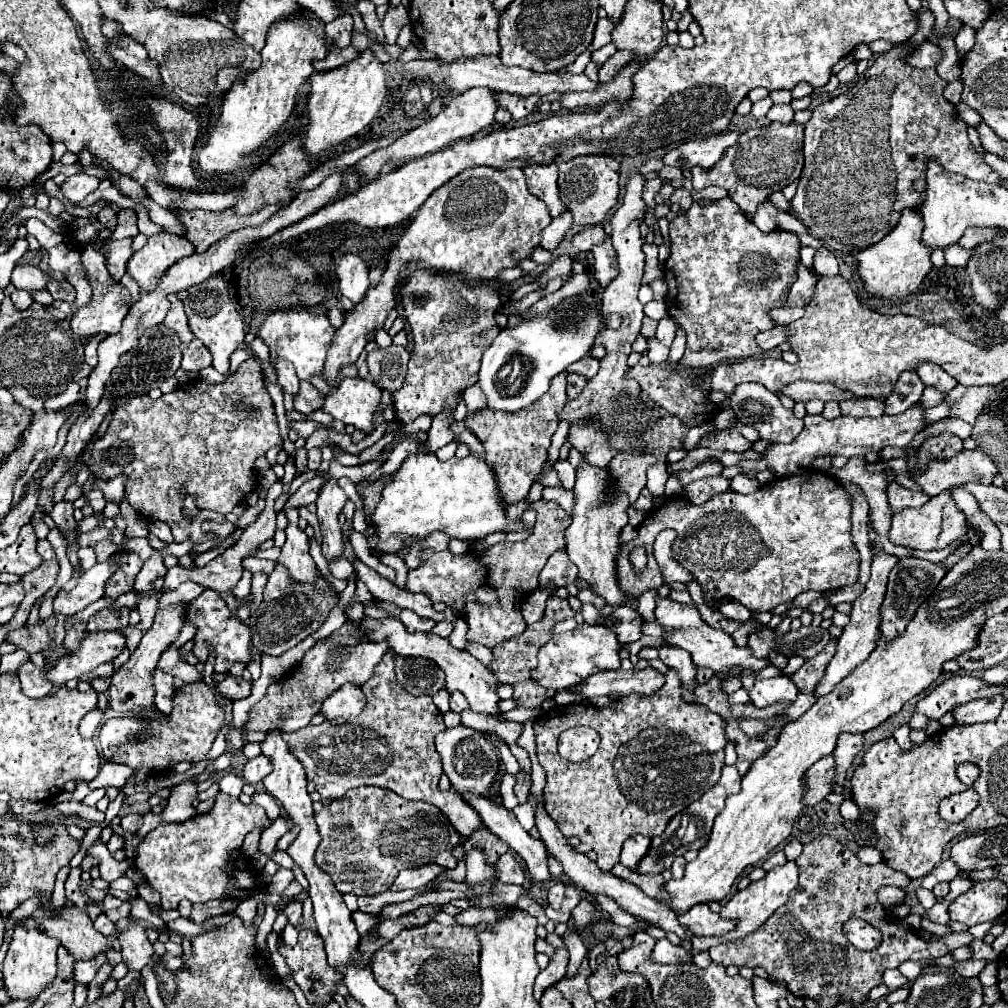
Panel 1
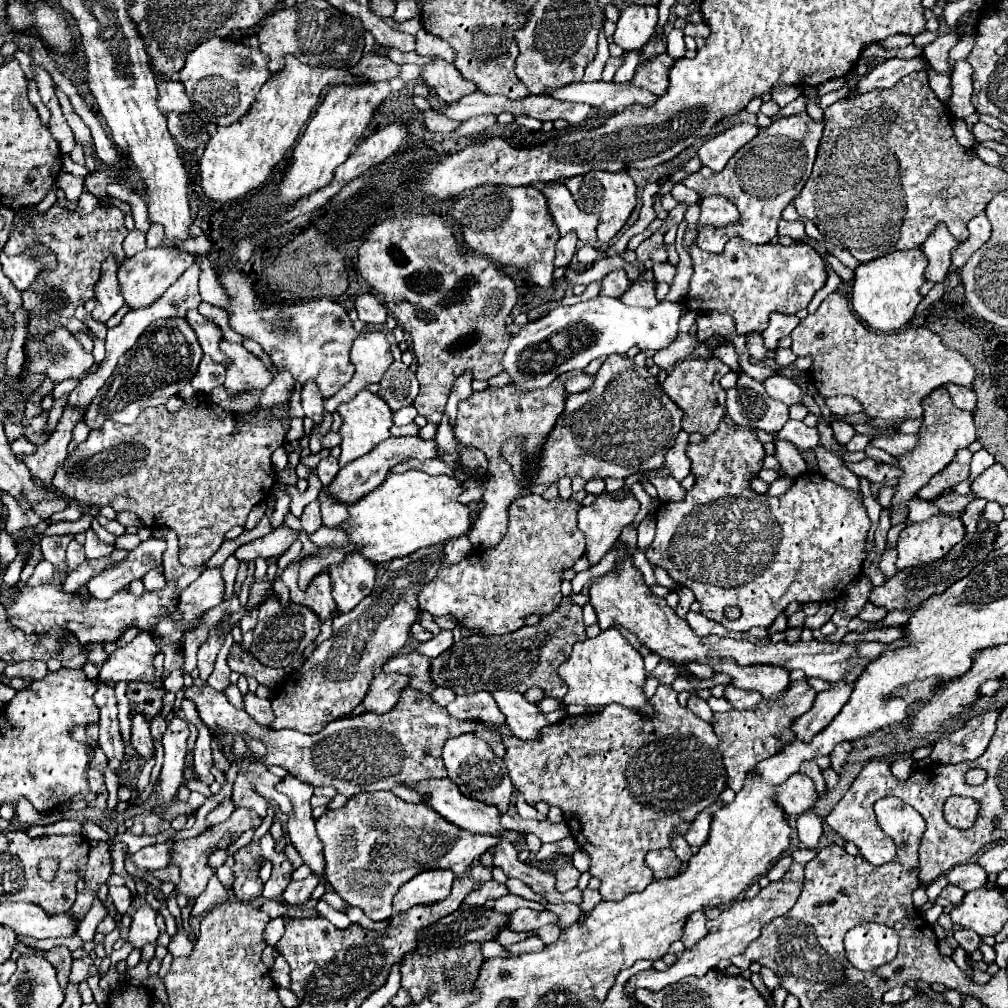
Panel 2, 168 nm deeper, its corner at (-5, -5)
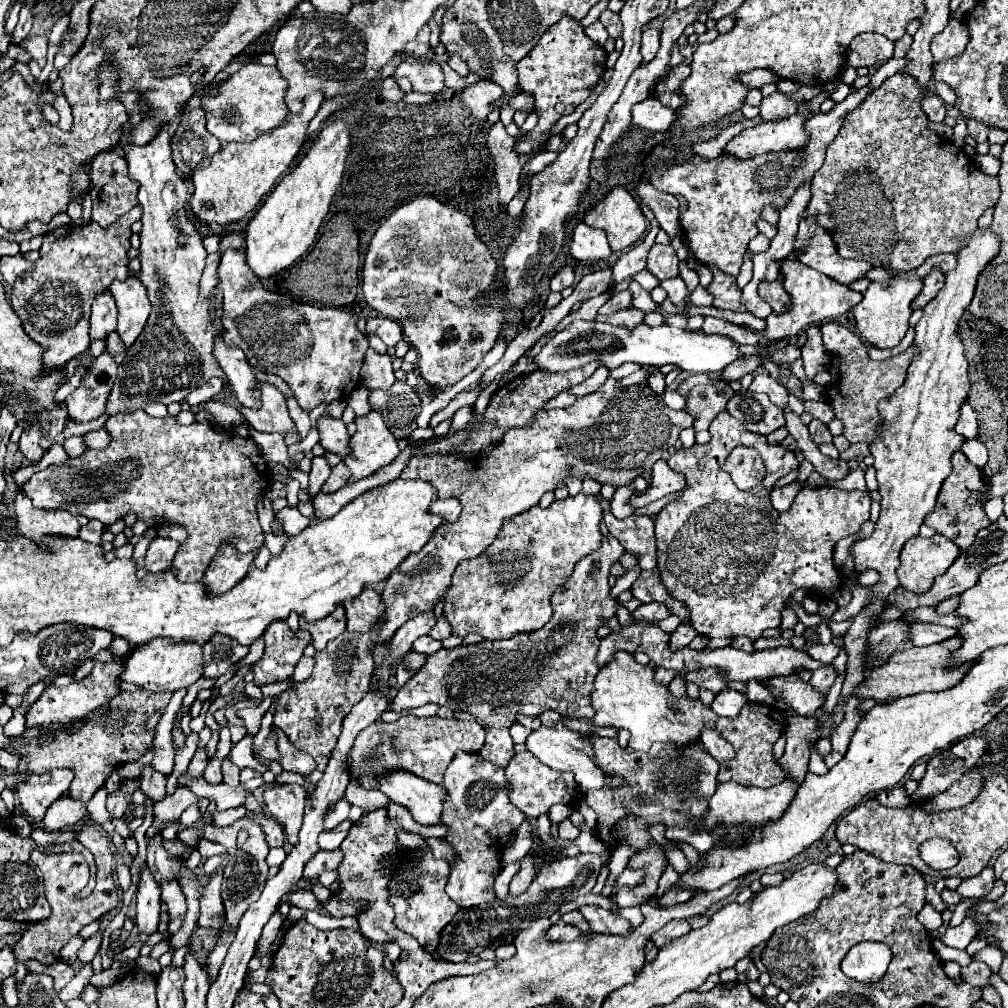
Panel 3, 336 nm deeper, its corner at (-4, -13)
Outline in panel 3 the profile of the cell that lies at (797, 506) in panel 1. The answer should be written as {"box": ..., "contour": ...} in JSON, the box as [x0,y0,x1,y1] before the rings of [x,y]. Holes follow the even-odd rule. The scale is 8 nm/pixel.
{"box":[655,412,871,640],"contour":[[[721,412],[721,414],[711,422],[709,434],[711,434],[711,440],[709,440],[707,444],[693,444],[691,448],[681,448],[681,450],[677,450],[677,452],[667,460],[669,468],[673,468],[675,472],[679,472],[679,474],[685,476],[687,484],[685,484],[683,496],[681,496],[679,500],[669,502],[669,504],[657,514],[657,518],[655,518],[657,570],[659,570],[659,574],[661,574],[661,580],[663,580],[665,588],[667,588],[667,592],[669,592],[673,598],[681,600],[683,604],[687,604],[687,608],[691,610],[691,620],[689,620],[689,624],[691,624],[699,634],[707,634],[707,636],[711,636],[711,638],[721,638],[721,636],[739,638],[739,636],[747,636],[747,638],[751,638],[751,640],[757,640],[767,628],[779,628],[779,624],[781,624],[781,612],[783,612],[783,608],[785,608],[787,598],[791,596],[791,592],[785,592],[785,588],[787,588],[789,582],[793,580],[795,572],[803,570],[803,588],[805,588],[807,592],[811,592],[813,596],[821,596],[821,598],[823,598],[823,596],[829,596],[829,594],[833,596],[833,594],[841,588],[841,576],[839,576],[837,566],[835,566],[835,562],[833,562],[833,548],[835,548],[835,544],[837,544],[841,538],[845,538],[845,536],[849,536],[849,534],[855,534],[855,532],[863,526],[863,522],[869,520],[871,498],[869,498],[867,492],[859,492],[859,490],[855,490],[855,492],[843,492],[843,490],[827,488],[827,486],[825,486],[825,488],[803,488],[803,492],[797,494],[795,502],[791,504],[791,508],[789,508],[787,512],[777,512],[777,510],[771,506],[771,502],[769,502],[769,492],[771,492],[775,480],[783,478],[787,472],[791,472],[791,470],[795,470],[795,468],[799,466],[795,454],[793,454],[791,450],[781,448],[781,446],[771,446],[771,444],[767,444],[767,438],[765,438],[765,436],[747,432],[747,430],[745,430],[743,426],[739,426],[739,422],[737,422],[733,416],[729,416],[727,412]],[[737,446],[747,446],[747,448],[757,450],[757,452],[761,454],[761,458],[763,458],[763,464],[765,464],[765,476],[763,476],[761,484],[755,486],[755,488],[751,488],[751,490],[739,490],[739,488],[733,484],[731,476],[723,470],[725,458],[727,458],[727,456],[731,454],[731,450],[737,448]]]}

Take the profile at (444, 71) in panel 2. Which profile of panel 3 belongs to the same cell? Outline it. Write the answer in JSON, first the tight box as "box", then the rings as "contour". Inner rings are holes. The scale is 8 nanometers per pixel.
{"box":[457,80,503,120],"contour":[[[481,80],[481,82],[467,86],[457,96],[475,118],[487,120],[487,114],[491,112],[491,104],[503,96],[503,90],[491,80]]]}

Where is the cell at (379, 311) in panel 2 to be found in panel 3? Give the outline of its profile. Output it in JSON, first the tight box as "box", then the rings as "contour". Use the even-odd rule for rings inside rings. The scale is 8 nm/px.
{"box":[367,316,403,346],"contour":[[[377,316],[377,318],[369,318],[367,320],[367,332],[371,334],[377,334],[387,346],[395,346],[403,332],[401,332],[401,324],[391,320],[391,318],[385,318],[385,316]]]}

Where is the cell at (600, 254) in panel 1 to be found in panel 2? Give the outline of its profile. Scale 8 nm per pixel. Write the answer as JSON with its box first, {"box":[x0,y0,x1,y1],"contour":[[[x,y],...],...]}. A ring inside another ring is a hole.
{"box":[602,270,630,298],"contour":[[[616,270],[612,274],[608,274],[604,278],[604,284],[602,284],[602,296],[612,296],[612,298],[620,298],[626,290],[630,288],[630,280],[626,276],[624,270]]]}

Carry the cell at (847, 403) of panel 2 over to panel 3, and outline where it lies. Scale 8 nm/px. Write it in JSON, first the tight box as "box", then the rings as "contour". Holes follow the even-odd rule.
{"box":[809,400,835,424],"contour":[[[819,400],[819,402],[811,402],[811,404],[809,404],[809,412],[811,412],[813,418],[821,420],[823,424],[829,424],[829,422],[835,418],[833,408],[831,408],[827,402],[823,402],[823,400]]]}

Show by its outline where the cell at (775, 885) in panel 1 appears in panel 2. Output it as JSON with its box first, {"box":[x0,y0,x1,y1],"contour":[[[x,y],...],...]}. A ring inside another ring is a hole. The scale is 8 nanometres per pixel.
{"box":[624,864,804,998],"contour":[[[792,864],[782,880],[770,882],[766,888],[762,888],[750,900],[742,898],[742,900],[732,902],[728,908],[724,908],[718,918],[708,922],[708,928],[714,928],[714,930],[708,936],[704,936],[700,942],[696,942],[690,950],[684,950],[672,966],[668,966],[662,972],[650,968],[650,970],[644,970],[644,972],[638,972],[636,976],[632,976],[624,986],[626,998],[632,998],[638,988],[646,988],[650,992],[660,992],[662,988],[666,988],[670,984],[676,984],[686,976],[700,978],[708,970],[714,970],[720,960],[734,958],[734,956],[742,954],[748,948],[748,944],[760,936],[760,930],[762,930],[764,924],[768,924],[776,916],[784,916],[796,904],[796,900],[802,892],[802,886],[804,886],[804,864]]]}

